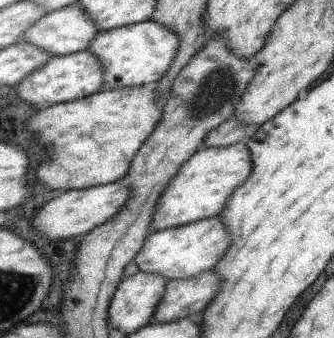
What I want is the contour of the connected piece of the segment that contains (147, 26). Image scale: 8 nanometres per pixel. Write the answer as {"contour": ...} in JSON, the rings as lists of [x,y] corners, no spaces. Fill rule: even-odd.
{"contour":[[[151,19],[101,31],[91,39],[87,47],[103,64],[103,89],[108,90],[154,86],[170,69],[178,49],[179,36],[175,31],[164,27],[163,24],[152,22]]]}

